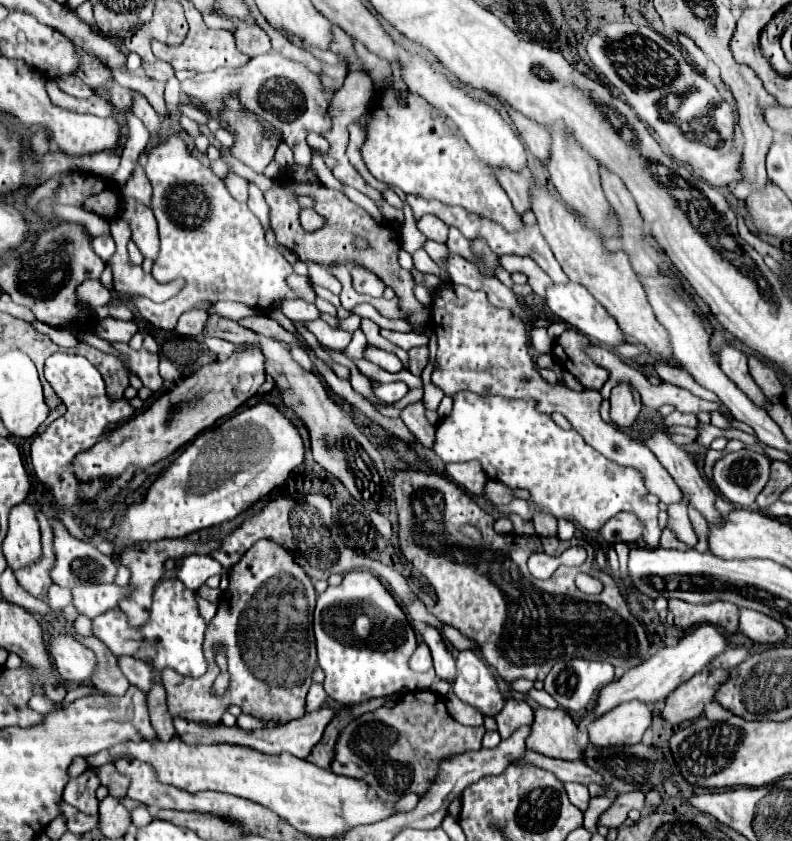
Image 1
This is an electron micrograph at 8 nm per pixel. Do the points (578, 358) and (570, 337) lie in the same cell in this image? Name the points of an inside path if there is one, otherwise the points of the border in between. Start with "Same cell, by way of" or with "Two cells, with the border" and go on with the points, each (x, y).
Same cell, by way of (572, 348)

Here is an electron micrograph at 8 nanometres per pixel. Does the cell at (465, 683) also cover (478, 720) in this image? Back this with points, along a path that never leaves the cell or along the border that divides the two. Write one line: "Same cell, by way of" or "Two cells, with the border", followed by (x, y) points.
Two cells, with the border (451, 691), (462, 702), (464, 702), (464, 704), (468, 704), (468, 706), (475, 708), (476, 710), (478, 710), (478, 712), (481, 712), (483, 715)

